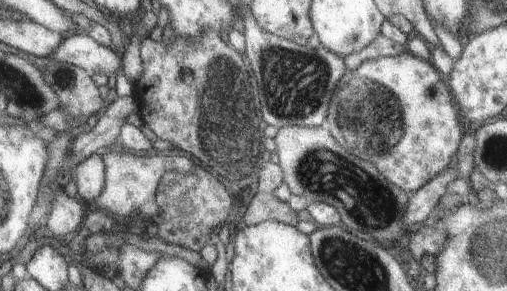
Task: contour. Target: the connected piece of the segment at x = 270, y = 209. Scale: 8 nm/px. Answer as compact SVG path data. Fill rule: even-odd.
M257 191L251 205L247 207L245 223L249 227L257 227L265 221L279 221L279 223L285 223L285 225L291 225L291 227L295 227L299 223L297 213L291 211L285 201L277 199L275 193Z

